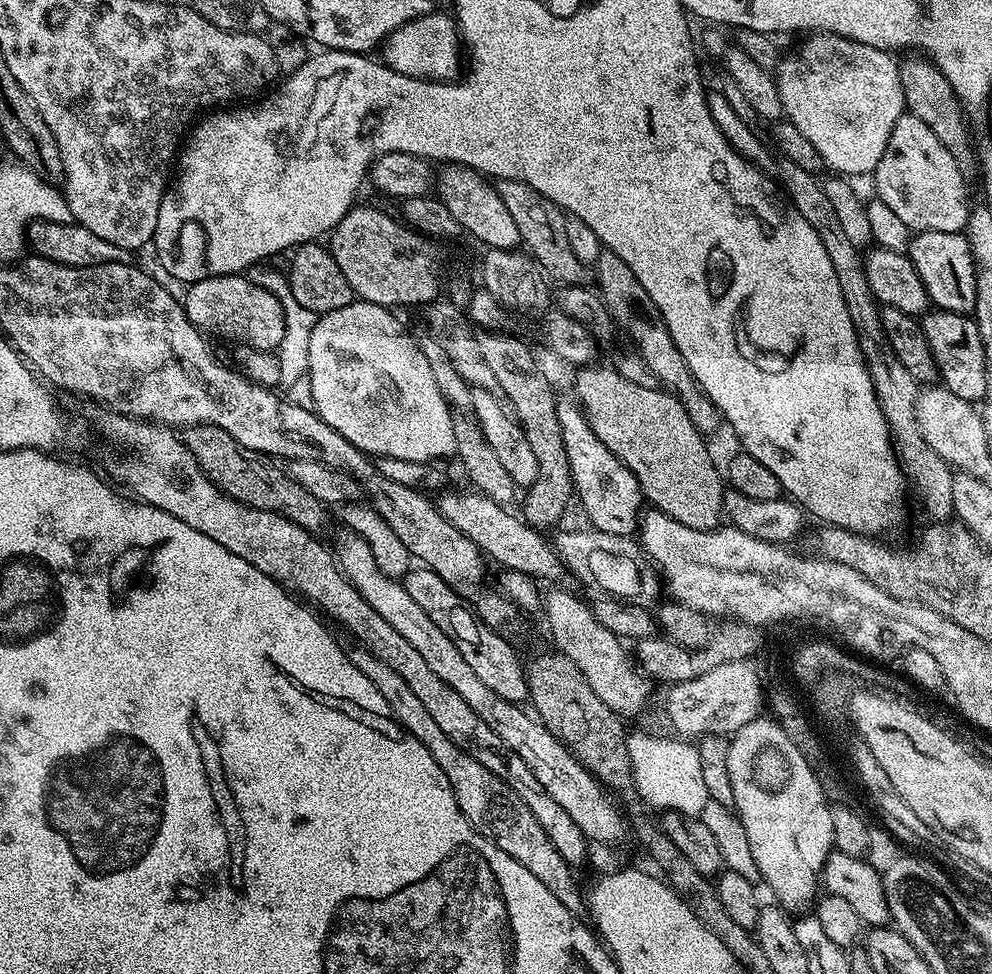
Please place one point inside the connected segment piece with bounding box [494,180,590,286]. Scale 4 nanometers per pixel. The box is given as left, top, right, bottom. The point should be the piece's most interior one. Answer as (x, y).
(541, 224)

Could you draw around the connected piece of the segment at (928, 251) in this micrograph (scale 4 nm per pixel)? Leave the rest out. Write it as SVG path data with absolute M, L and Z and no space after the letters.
M916 232L910 240L912 265L926 286L929 301L945 312L972 314L976 311L976 275L970 242L964 232Z

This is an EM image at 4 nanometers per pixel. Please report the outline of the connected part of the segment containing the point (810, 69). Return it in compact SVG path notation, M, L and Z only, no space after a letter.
M812 34L797 52L792 52L783 57L774 71L778 94L782 98L784 116L792 123L799 132L810 141L810 146L818 150L818 154L824 159L825 165L829 169L833 168L833 173L844 178L852 176L864 176L875 173L878 162L882 162L882 154L886 154L886 142L890 142L890 134L894 130L894 122L898 122L900 116L905 115L904 95L902 94L902 82L900 81L900 66L897 57L891 52L883 52L874 46L866 46L857 40L848 40L845 36L834 36L831 34Z

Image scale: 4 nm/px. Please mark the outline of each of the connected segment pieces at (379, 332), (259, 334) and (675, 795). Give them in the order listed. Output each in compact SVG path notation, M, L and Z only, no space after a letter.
M357 299L355 302L342 306L338 310L330 310L323 313L317 319L314 330L310 334L310 354L308 355L308 374L306 385L312 391L311 407L317 416L326 422L342 438L346 438L354 446L358 446L362 451L367 452L370 448L388 448L388 452L400 452L403 460L419 460L421 462L436 462L439 456L452 456L456 451L454 442L454 419L453 409L444 401L442 390L438 390L438 381L434 379L434 374L430 370L430 362L426 362L426 354L420 349L417 337L407 336L404 333L404 324L396 317L397 313L391 308L383 308L377 304L371 304L365 300Z
M218 275L189 285L182 296L184 313L203 333L216 334L257 352L275 351L285 338L285 305L245 275Z
M646 732L631 733L628 736L628 754L632 763L635 795L643 800L649 809L675 810L686 816L699 817L709 799L706 781L699 775L692 779L689 773L680 769L680 756L684 756L684 752L688 752L688 756L692 756L692 764L696 764L698 747L683 738L671 739L650 736Z

